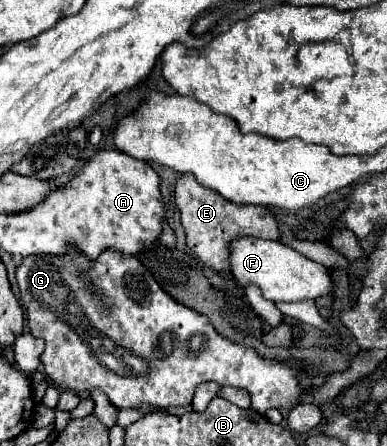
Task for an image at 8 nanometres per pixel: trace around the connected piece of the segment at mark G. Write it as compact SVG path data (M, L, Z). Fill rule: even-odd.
M70 249L62 257L32 255L22 259L22 265L16 269L16 279L20 287L20 301L28 315L28 329L34 337L42 337L46 341L42 351L44 373L58 389L82 393L98 387L108 395L116 409L136 409L140 403L160 407L188 405L192 403L198 383L216 381L218 385L246 389L252 397L252 409L258 413L276 407L286 415L294 405L298 405L302 389L296 379L296 369L290 369L280 361L262 359L254 349L236 345L218 335L208 317L176 303L160 289L152 275L144 275L144 265L134 257L124 257L114 249L100 253L100 259L96 261L86 259L76 249ZM118 349L142 357L148 363L146 375L122 375L126 371L118 363Z

